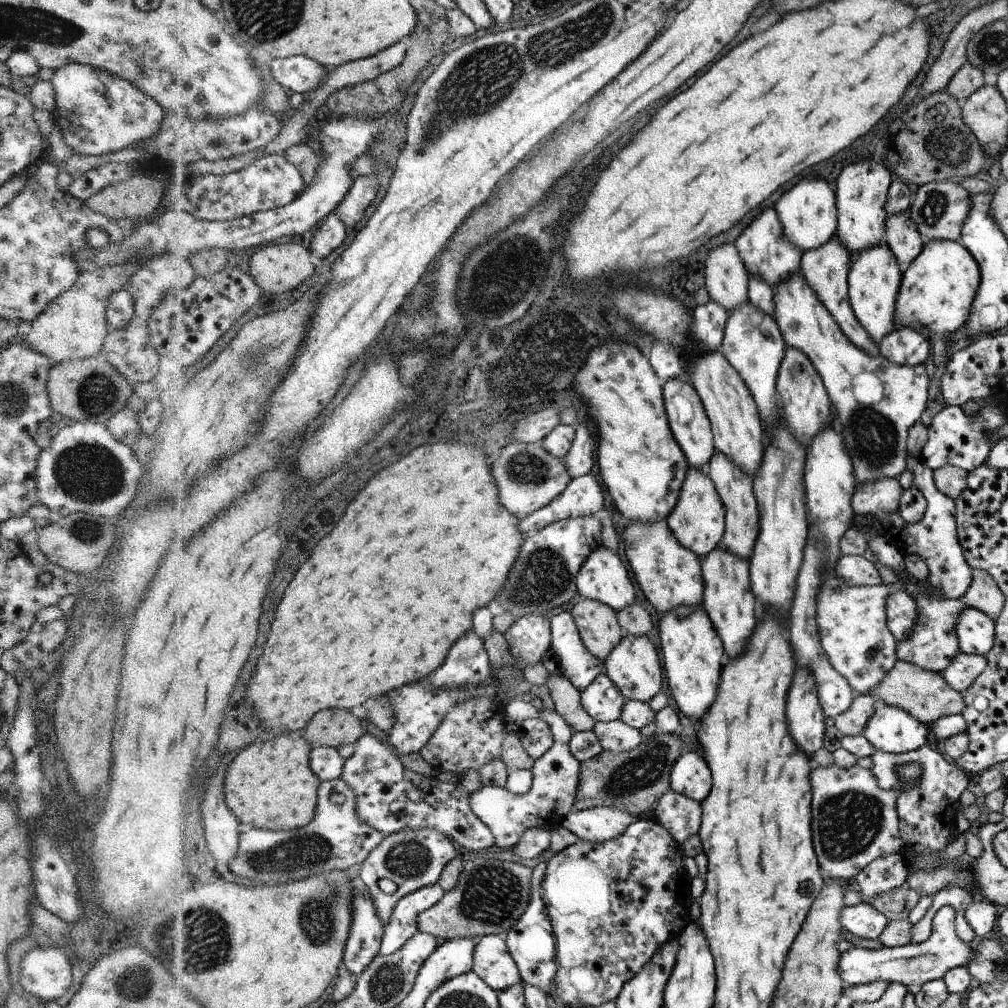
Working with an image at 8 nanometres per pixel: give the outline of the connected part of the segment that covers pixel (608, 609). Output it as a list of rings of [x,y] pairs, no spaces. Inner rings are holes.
[[[581,598],[570,614],[576,620],[581,638],[586,638],[587,649],[601,662],[604,662],[625,636],[620,620],[617,618],[617,611],[606,603]]]

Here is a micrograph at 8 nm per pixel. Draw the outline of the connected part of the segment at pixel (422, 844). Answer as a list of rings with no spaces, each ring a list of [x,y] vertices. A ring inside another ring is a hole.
[[[436,829],[402,831],[386,837],[386,840],[370,855],[368,861],[362,864],[362,882],[369,888],[376,906],[385,922],[385,928],[390,924],[397,904],[413,892],[428,885],[436,884],[442,872],[452,858],[456,858],[456,848],[448,840],[448,836]],[[390,878],[398,888],[393,894],[386,894],[380,886],[380,880]]]

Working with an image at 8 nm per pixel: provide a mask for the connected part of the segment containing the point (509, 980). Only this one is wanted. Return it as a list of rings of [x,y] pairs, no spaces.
[[[486,935],[476,938],[472,970],[495,991],[521,982],[520,970],[502,936]]]

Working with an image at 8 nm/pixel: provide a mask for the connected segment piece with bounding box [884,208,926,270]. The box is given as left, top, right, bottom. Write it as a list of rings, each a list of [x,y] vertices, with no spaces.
[[[909,208],[898,214],[888,215],[885,222],[884,242],[890,246],[899,260],[899,266],[907,269],[911,260],[922,250],[925,238],[911,219]]]

